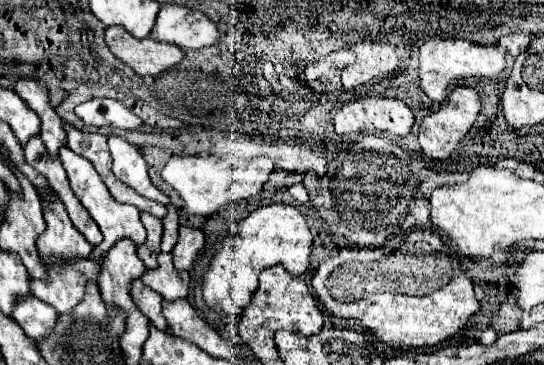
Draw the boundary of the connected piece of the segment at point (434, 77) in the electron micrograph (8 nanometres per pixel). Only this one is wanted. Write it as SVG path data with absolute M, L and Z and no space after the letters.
M429 40L421 46L421 66L419 66L419 80L423 92L435 100L441 102L445 98L445 90L453 80L459 78L497 78L505 68L505 56L499 52L497 46L485 46L485 44L475 44L469 40Z

